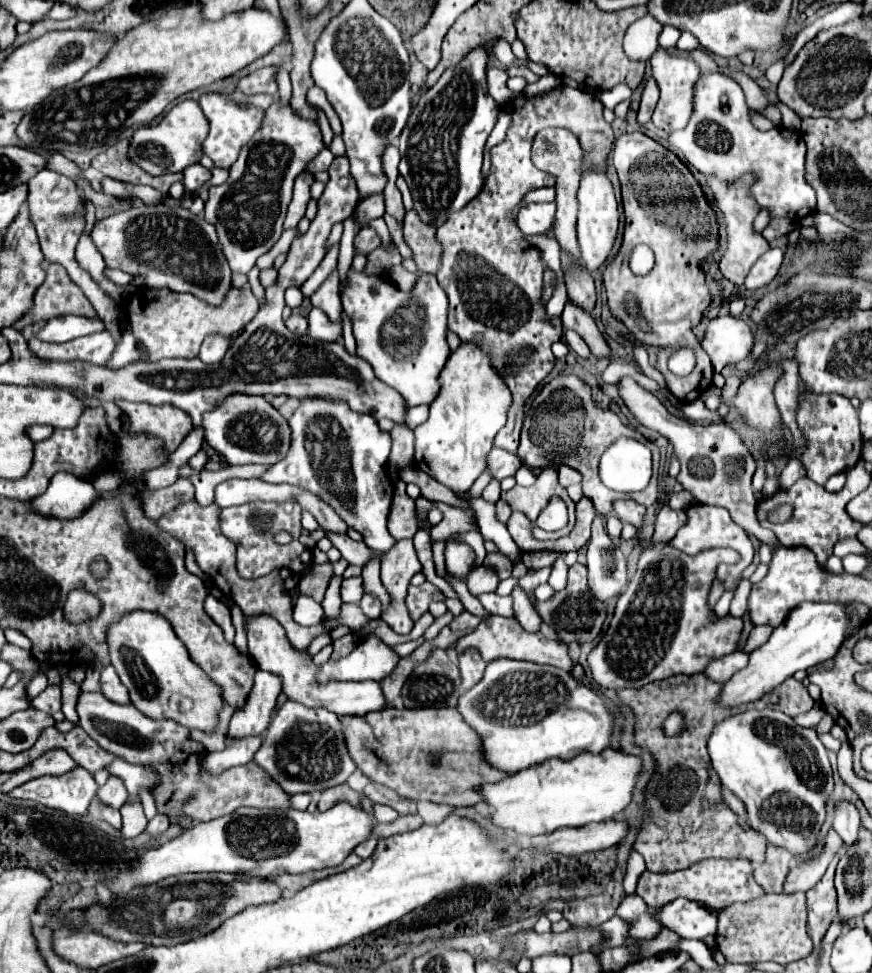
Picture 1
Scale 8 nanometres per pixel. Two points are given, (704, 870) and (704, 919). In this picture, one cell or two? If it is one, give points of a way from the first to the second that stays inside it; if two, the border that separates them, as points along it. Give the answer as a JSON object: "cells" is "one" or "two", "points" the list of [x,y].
{"cells":"two","points":[[647,906],[660,909],[671,901],[682,897],[699,902],[711,911],[719,913]]}

